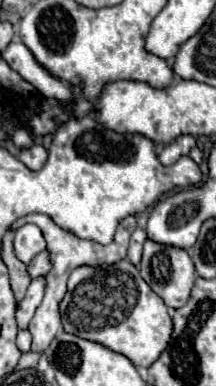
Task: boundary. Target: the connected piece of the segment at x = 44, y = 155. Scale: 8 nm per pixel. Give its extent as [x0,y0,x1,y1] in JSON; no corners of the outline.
[18,146,48,170]

